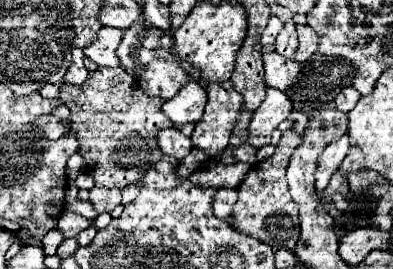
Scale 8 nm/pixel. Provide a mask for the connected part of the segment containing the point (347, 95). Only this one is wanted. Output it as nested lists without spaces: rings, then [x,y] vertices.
[[[348,86],[348,88],[344,88],[338,96],[336,96],[336,108],[338,110],[342,110],[342,112],[350,112],[354,106],[356,106],[356,102],[360,100],[360,94],[358,94],[358,90],[356,88],[352,88],[352,86]]]

